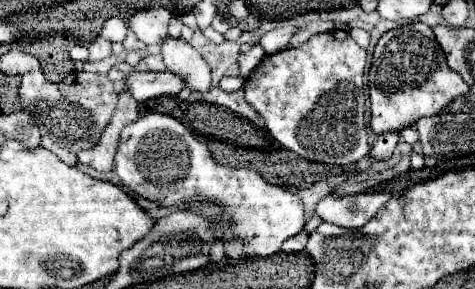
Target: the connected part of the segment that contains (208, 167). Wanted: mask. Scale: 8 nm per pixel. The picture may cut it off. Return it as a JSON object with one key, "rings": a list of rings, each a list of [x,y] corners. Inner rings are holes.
{"rings":[[[146,113],[138,117],[134,123],[130,123],[128,127],[124,127],[116,149],[114,173],[134,193],[158,205],[184,205],[186,201],[218,201],[226,209],[224,217],[234,223],[232,231],[224,235],[226,255],[232,259],[254,257],[254,255],[262,255],[262,257],[274,255],[280,251],[286,239],[300,233],[304,227],[304,205],[296,195],[292,195],[282,187],[266,183],[256,171],[218,165],[202,141],[198,141],[180,121],[164,113]]]}

